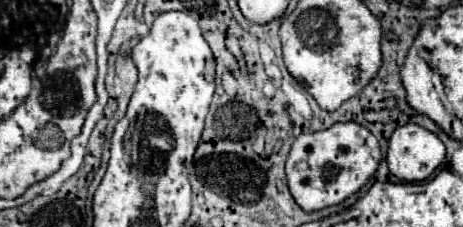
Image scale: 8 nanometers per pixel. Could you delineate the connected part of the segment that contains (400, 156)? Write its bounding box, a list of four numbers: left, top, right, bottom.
[388,125,446,181]

